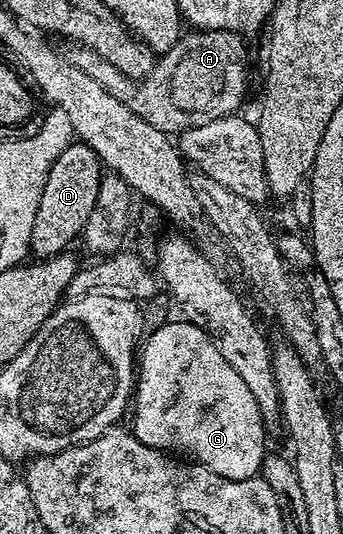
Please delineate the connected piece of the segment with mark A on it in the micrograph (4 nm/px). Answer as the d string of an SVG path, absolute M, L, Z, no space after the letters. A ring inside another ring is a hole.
M197 30L182 33L166 54L154 61L153 70L143 84L134 83L118 69L113 69L103 56L82 47L73 62L92 76L107 92L133 110L148 124L170 136L180 135L190 126L202 126L216 118L227 118L238 113L245 98L245 46L242 35L230 30ZM189 88L211 88L211 96L191 96Z

